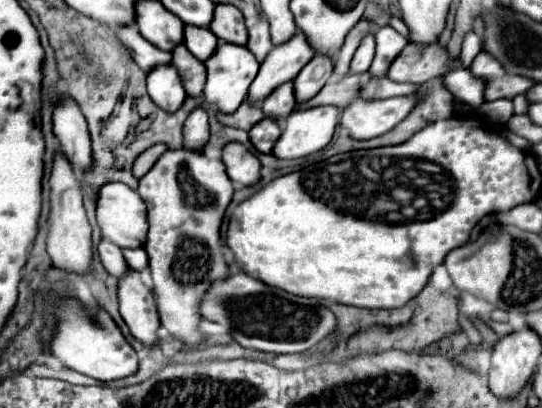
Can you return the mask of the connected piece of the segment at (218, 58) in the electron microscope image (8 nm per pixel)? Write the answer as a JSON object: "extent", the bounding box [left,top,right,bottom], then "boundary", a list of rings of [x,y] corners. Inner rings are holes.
{"extent":[204,42,260,114],"boundary":[[[220,42],[214,56],[210,60],[206,60],[204,64],[208,68],[208,82],[204,86],[204,102],[214,104],[218,108],[218,112],[222,112],[222,114],[236,112],[236,108],[244,102],[252,80],[258,74],[258,66],[260,66],[258,60],[254,58],[254,54],[248,52],[246,46]]]}

